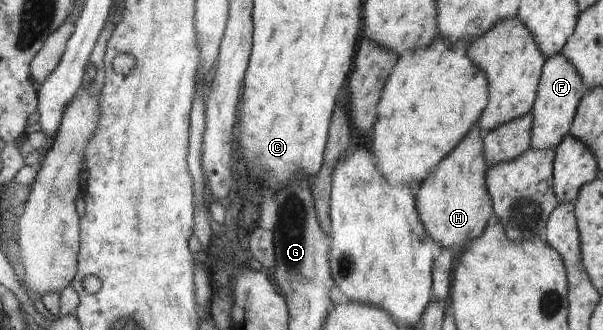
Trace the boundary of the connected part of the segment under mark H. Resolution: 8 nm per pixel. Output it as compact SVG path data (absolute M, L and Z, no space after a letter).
M480 127L467 133L467 141L458 145L451 157L443 159L443 165L437 165L431 177L421 183L419 189L420 220L428 232L439 242L441 249L451 248L462 253L471 240L482 235L493 217L491 197L486 185L489 165L484 156L485 131Z

